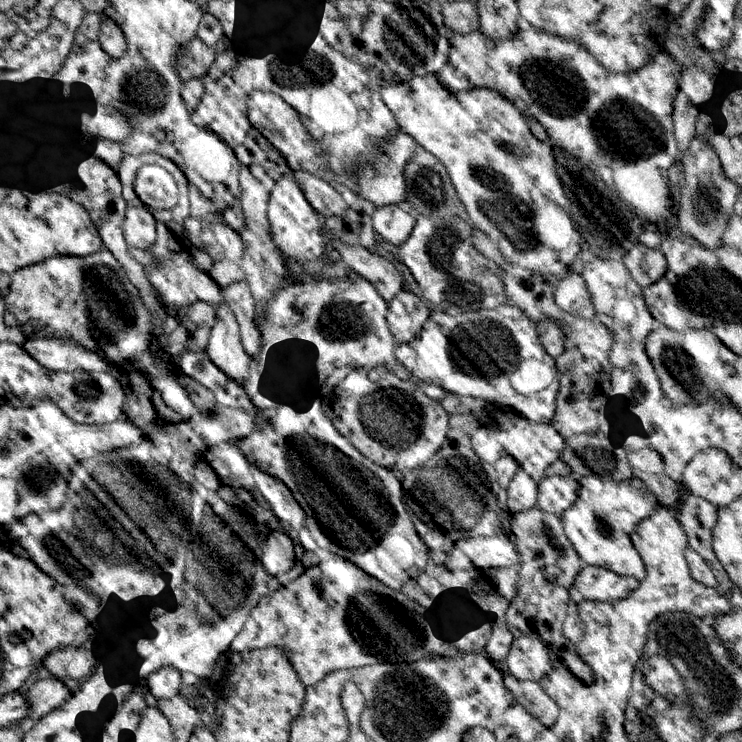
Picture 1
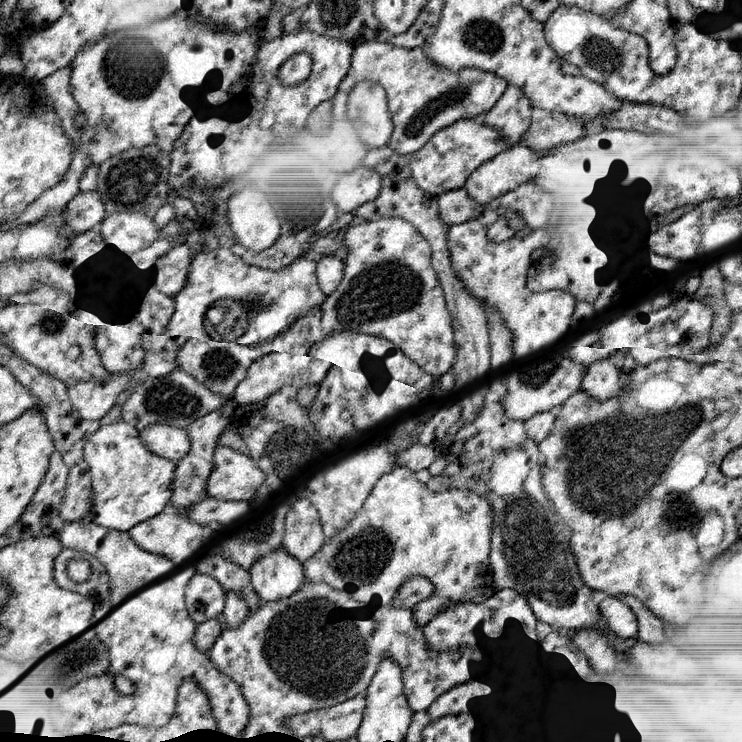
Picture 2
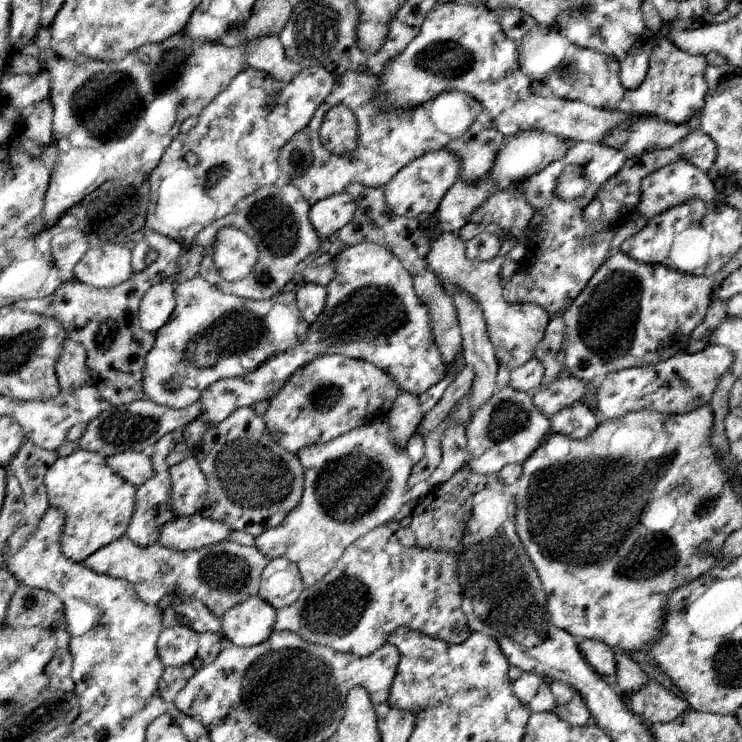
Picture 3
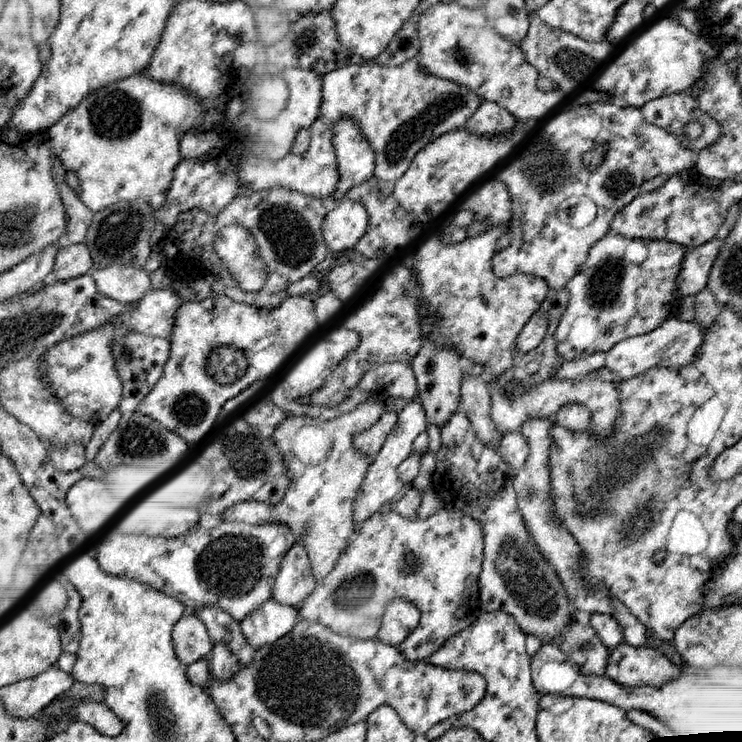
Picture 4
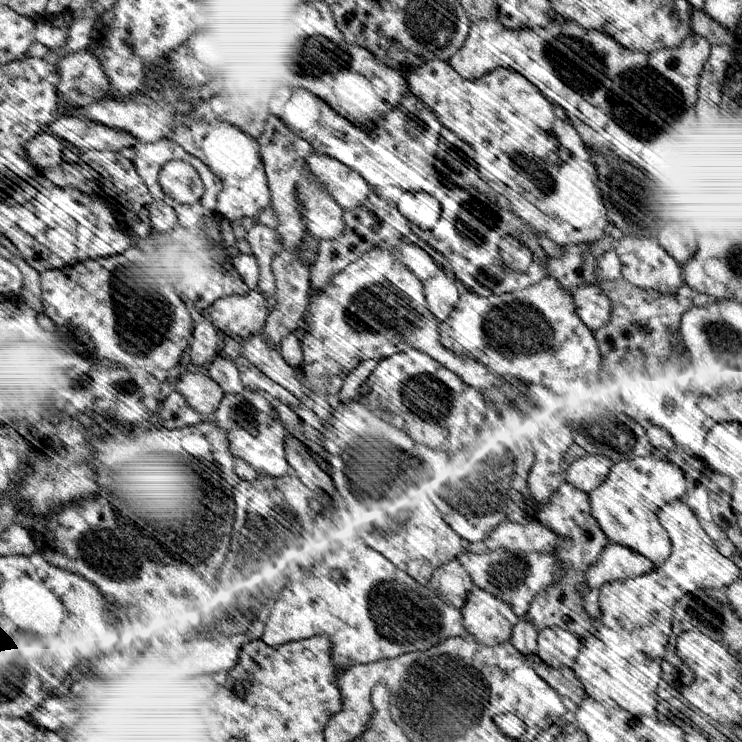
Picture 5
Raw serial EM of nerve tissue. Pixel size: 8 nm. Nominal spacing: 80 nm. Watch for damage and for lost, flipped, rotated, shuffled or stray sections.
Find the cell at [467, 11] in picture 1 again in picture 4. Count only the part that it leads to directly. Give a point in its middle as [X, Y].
[274, 26]

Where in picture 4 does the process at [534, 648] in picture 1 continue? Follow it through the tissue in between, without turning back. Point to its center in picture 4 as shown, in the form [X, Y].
[191, 639]

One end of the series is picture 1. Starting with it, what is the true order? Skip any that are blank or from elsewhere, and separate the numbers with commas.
1, 5, 3, 2, 4

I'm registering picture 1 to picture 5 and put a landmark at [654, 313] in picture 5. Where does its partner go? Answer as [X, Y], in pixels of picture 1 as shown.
[621, 342]

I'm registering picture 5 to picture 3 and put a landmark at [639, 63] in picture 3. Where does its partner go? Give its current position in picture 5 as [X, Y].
[111, 59]

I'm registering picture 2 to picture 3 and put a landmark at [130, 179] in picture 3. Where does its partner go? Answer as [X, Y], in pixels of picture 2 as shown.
[149, 143]

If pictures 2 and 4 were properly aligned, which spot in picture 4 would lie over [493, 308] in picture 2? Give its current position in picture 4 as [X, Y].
[460, 297]

